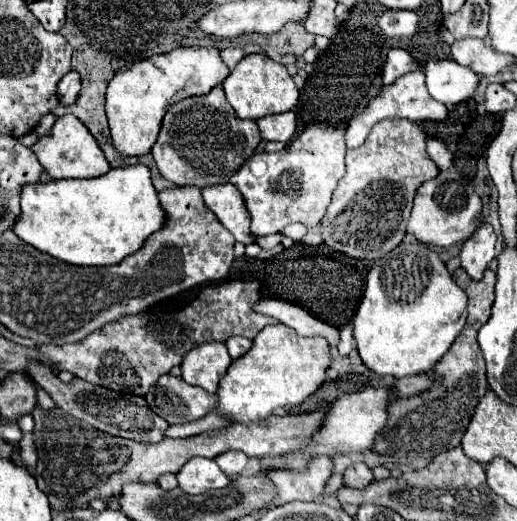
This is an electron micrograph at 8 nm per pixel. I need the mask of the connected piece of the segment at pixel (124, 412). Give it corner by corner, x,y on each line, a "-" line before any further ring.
40,361
28,363
26,373
36,379
36,383
54,399
54,403
64,409
66,413
74,415
76,419
116,437
132,439
132,441
142,441
142,443
160,443
164,439
164,431
168,429
168,423
158,417
148,405
146,399
140,395
120,395
116,391
110,391
106,387
92,385
80,377
74,377
70,383
62,383
52,369
42,365

